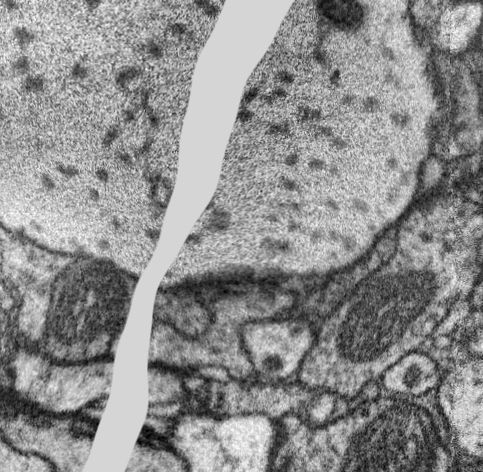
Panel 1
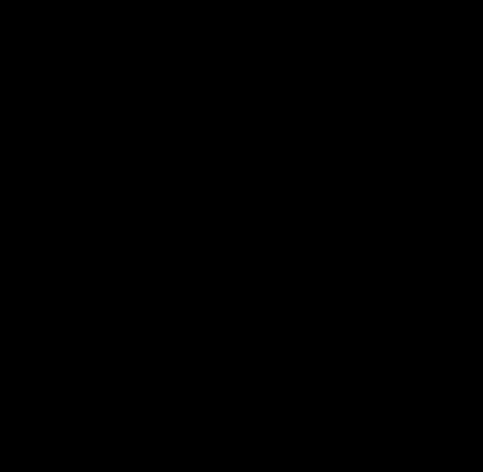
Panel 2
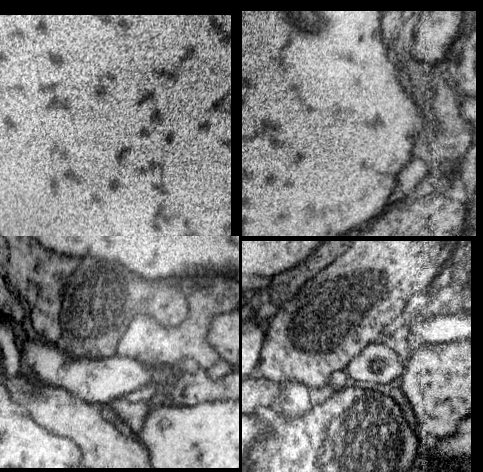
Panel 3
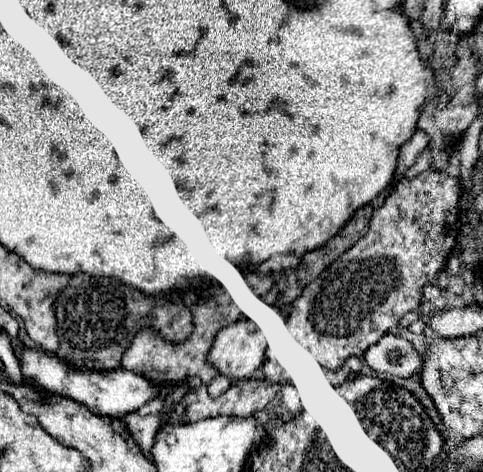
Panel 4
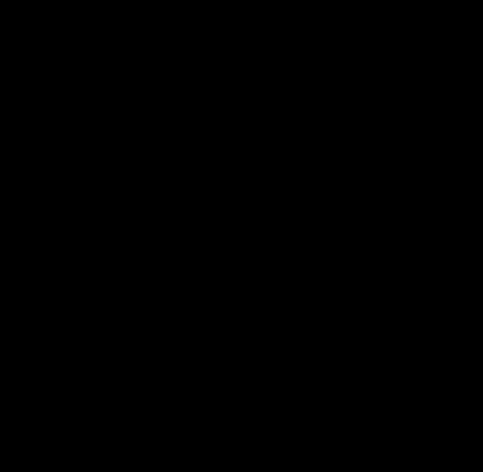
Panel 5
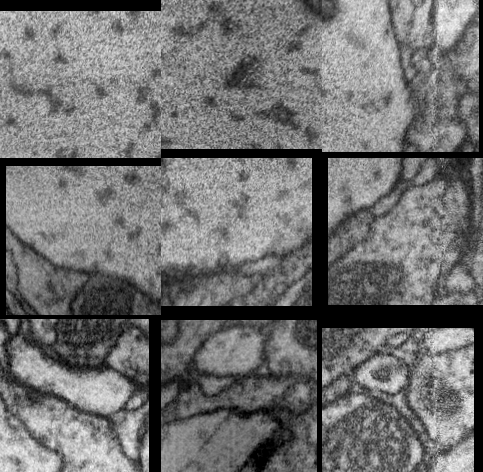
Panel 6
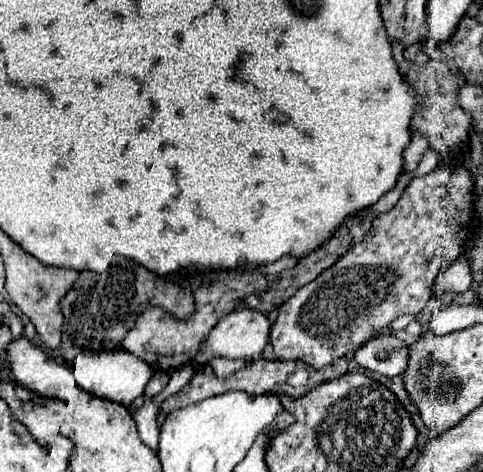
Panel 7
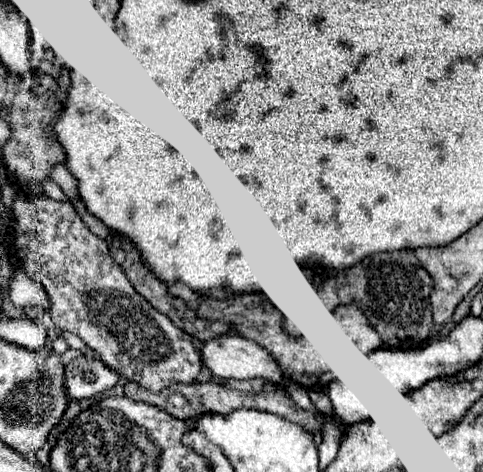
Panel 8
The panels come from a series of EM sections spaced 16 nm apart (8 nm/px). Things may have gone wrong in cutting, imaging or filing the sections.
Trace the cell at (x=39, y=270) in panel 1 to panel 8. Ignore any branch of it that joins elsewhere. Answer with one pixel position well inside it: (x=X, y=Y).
(x=457, y=267)

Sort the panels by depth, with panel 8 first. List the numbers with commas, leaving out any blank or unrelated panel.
8, 7, 6, 4, 3, 1

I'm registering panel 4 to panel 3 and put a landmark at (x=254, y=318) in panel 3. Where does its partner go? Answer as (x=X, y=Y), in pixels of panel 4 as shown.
(x=280, y=301)

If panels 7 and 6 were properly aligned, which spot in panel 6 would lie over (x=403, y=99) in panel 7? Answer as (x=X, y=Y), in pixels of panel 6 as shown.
(x=401, y=109)

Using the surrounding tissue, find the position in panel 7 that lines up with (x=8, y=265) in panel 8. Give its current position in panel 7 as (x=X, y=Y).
(x=474, y=248)

